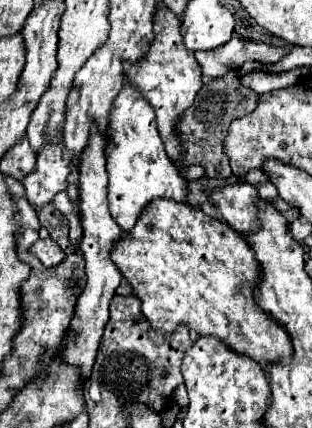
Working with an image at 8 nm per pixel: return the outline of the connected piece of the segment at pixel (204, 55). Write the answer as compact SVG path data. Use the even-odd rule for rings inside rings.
M237 34L231 42L209 50L209 52L195 52L197 62L203 68L203 74L221 78L231 70L237 70L247 60L263 63L276 63L286 56L283 47L274 47L267 44L257 44L251 40L241 40Z

